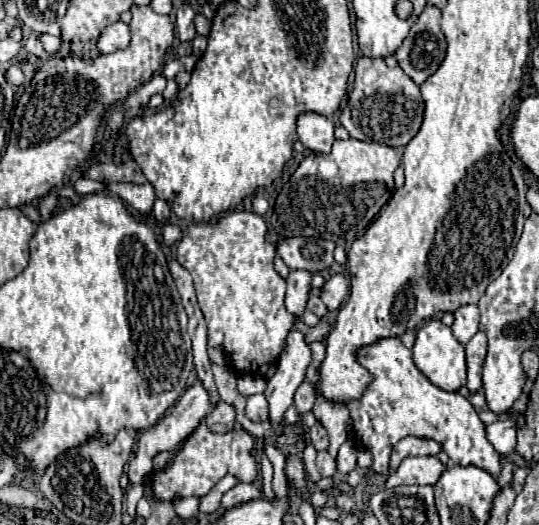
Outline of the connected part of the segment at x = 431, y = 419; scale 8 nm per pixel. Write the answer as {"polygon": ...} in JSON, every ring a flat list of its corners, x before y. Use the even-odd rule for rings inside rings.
{"polygon":[[387,337,377,339,371,345,363,345,357,351,357,361,373,375,373,381,359,399,351,399,345,405,351,413,355,439,373,455,373,465,377,473,387,473,393,445,413,435,419,439,437,441,455,465,475,465,485,469,493,477,499,475,499,453,487,441,485,425,479,421,477,411,473,409,469,399,459,393,449,393,435,387,415,367,411,359,411,349,407,349,399,339]]}

